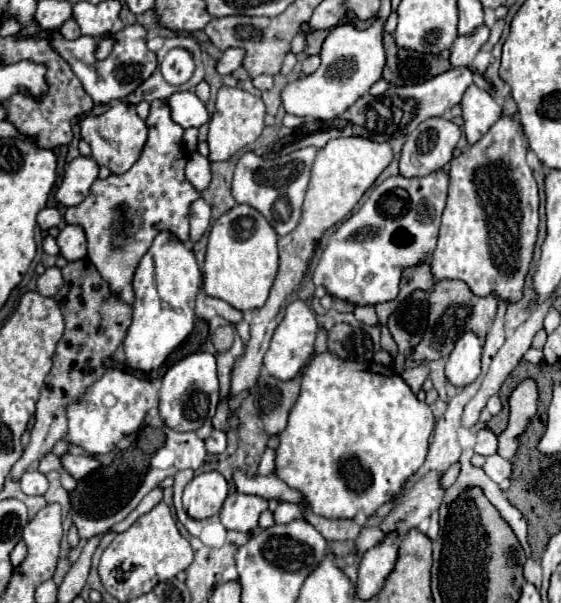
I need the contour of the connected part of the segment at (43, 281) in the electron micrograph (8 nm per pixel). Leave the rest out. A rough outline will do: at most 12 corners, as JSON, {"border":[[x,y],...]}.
{"border":[[57,266],[47,268],[37,280],[41,296],[55,296],[63,286]]}

